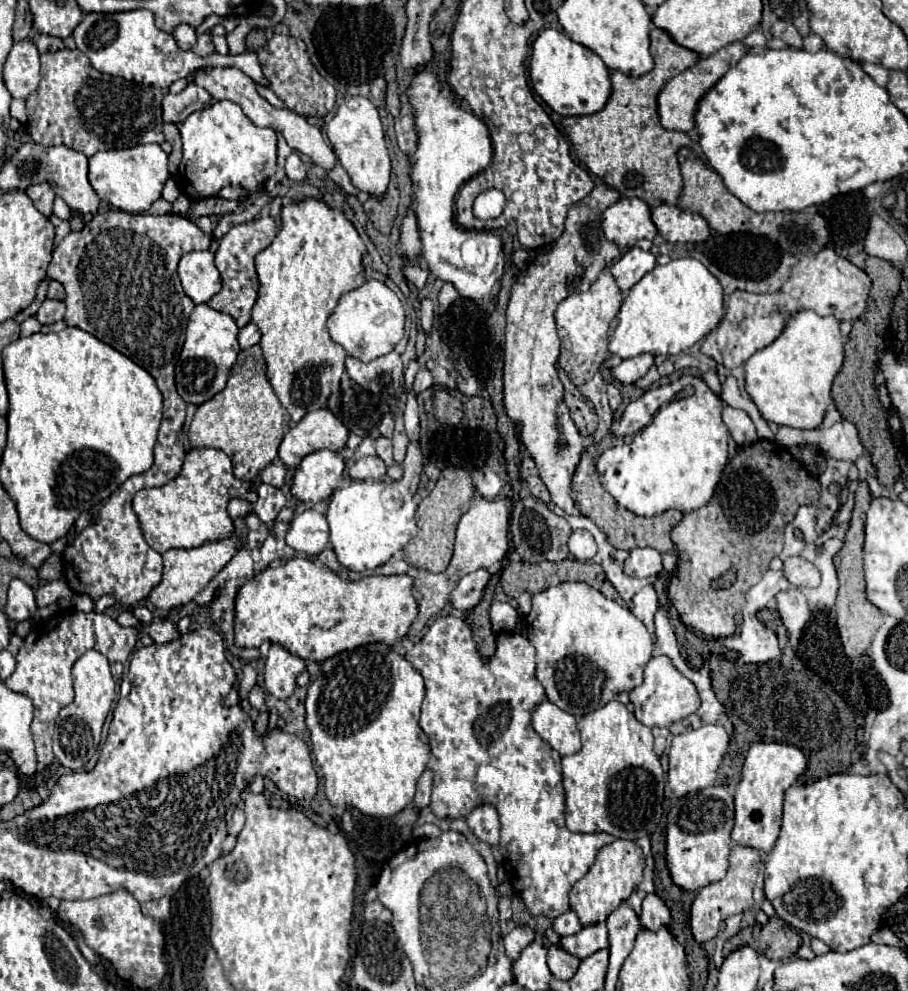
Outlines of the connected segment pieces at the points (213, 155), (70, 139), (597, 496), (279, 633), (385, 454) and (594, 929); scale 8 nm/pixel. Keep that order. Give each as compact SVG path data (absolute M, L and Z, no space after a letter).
M216 101L206 111L194 111L180 125L180 133L182 133L182 143L184 143L184 155L178 167L178 175L180 175L180 181L186 181L194 187L194 189L182 189L190 199L212 197L226 185L242 187L248 195L254 195L256 191L264 187L266 179L276 173L276 133L268 127L266 129L256 127L242 113L242 109L232 101Z
M62 49L56 53L40 55L40 73L42 81L38 85L38 95L30 95L26 99L28 111L28 131L32 139L44 147L50 145L66 145L78 151L84 151L92 157L98 151L110 151L114 145L116 149L128 149L138 143L162 143L162 91L158 87L140 85L126 79L116 79L112 85L112 77L92 69L86 55L78 49Z
M592 445L582 453L582 459L580 459L576 473L574 473L574 479L572 479L572 499L574 499L576 507L580 509L580 513L586 515L588 519L592 519L606 533L608 541L616 549L628 549L630 551L636 547L636 541L634 541L634 519L636 519L636 515L626 511L626 509L620 509L618 503L614 501L614 497L598 483L598 473L596 473L598 453L602 453L600 445Z
M290 559L278 567L268 567L238 591L236 597L236 645L238 647L260 647L264 641L278 643L286 647L290 653L312 659L312 661L326 661L328 657L354 649L368 643L388 643L394 645L398 639L402 639L410 625L414 623L418 615L418 603L412 595L412 583L410 575L388 575L388 577L362 577L358 581L344 581L336 573L332 573L328 567L314 563L310 559Z
M378 437L378 439L376 439L376 453L378 453L378 457L380 457L388 467L394 465L392 443L390 443L390 439L386 439L386 437Z
M604 923L582 927L576 935L560 937L560 947L578 959L586 959L588 955L608 947L608 929Z

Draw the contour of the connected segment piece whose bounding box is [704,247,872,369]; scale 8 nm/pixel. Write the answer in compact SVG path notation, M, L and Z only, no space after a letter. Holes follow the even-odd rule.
M826 247L816 255L802 257L792 273L794 275L790 275L780 291L772 295L758 295L740 289L734 291L730 295L726 315L716 327L716 333L708 333L704 337L704 355L714 359L720 359L722 355L722 365L726 369L734 369L744 365L758 349L770 345L782 333L786 321L804 309L814 309L822 317L834 315L838 321L856 321L866 311L872 279L848 259L836 255L834 249ZM714 337L718 339L720 351Z

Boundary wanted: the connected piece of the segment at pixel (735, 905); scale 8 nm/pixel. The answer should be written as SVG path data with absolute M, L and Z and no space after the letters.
M734 845L732 853L730 853L730 867L728 867L728 875L722 881L710 883L704 889L698 891L694 903L692 903L692 913L690 913L690 927L694 933L694 939L698 943L704 943L708 939L714 939L720 923L724 919L728 919L730 915L736 913L744 913L748 909L752 909L754 899L752 899L752 889L758 877L758 869L760 869L760 851L754 847L742 847L742 845Z

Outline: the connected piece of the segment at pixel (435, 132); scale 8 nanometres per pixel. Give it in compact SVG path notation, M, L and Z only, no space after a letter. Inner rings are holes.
M420 71L412 77L408 95L416 113L416 129L420 135L416 155L412 157L410 179L412 179L412 191L416 195L416 215L418 215L418 227L420 227L420 237L424 245L424 259L428 263L430 273L434 273L442 281L452 283L460 293L460 297L470 299L476 305L484 305L492 299L492 289L503 275L503 243L495 231L472 231L462 227L458 229L458 225L454 223L454 193L458 193L468 179L472 179L476 173L484 171L490 165L492 143L490 143L488 127L474 113L462 111L456 105L454 95L450 91L444 91L430 71ZM464 243L466 243L466 249L472 249L472 255L462 255Z

